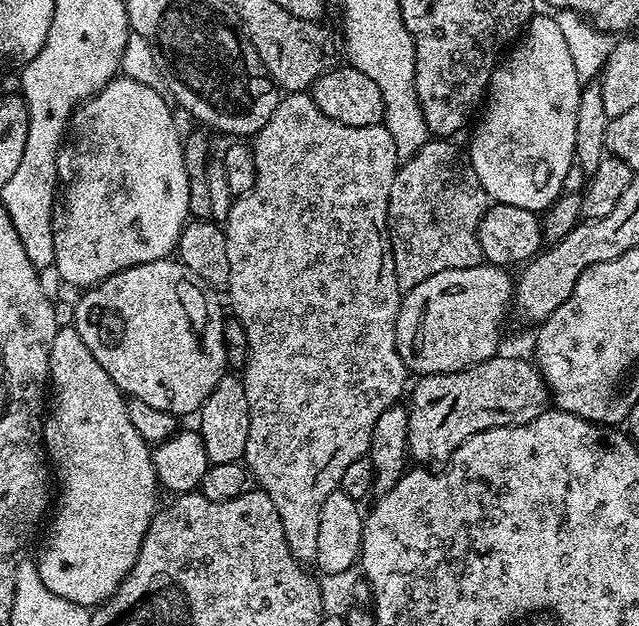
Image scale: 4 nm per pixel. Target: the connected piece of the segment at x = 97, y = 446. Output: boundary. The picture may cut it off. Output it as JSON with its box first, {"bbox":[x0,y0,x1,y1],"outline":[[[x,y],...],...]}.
{"bbox":[36,326,160,610],"outline":[[[73,326],[59,327],[56,338],[52,338],[48,384],[52,389],[52,403],[44,416],[42,438],[46,445],[49,463],[52,465],[53,475],[56,477],[56,507],[53,509],[53,512],[55,511],[54,517],[52,517],[53,512],[49,517],[48,527],[45,529],[45,532],[47,531],[46,541],[43,542],[42,549],[38,552],[36,563],[40,574],[40,582],[44,582],[44,586],[48,586],[48,590],[52,590],[52,594],[56,594],[60,598],[68,598],[68,602],[76,602],[81,608],[90,610],[104,603],[118,589],[120,582],[132,570],[132,566],[140,554],[140,546],[144,542],[144,534],[148,530],[156,511],[154,491],[159,491],[160,485],[158,483],[158,475],[154,473],[154,457],[151,445],[147,444],[144,438],[140,438],[139,432],[136,431],[136,426],[132,426],[132,418],[128,418],[128,410],[126,409],[127,397],[118,389],[116,382],[112,382],[112,378],[108,378],[108,370],[104,370],[104,366],[100,366],[100,362],[96,362],[96,358],[92,358],[92,350],[88,350],[88,346],[84,346],[84,338],[80,338],[80,334]]]}

